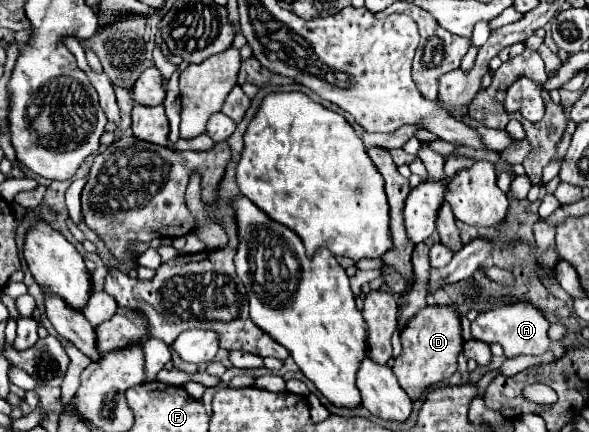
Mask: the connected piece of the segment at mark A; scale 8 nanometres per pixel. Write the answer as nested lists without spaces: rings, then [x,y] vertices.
[[[513,302],[513,304],[505,304],[499,306],[495,310],[487,310],[481,312],[475,322],[471,322],[471,332],[473,338],[481,340],[481,342],[499,342],[505,348],[505,356],[507,358],[515,358],[519,354],[533,354],[533,356],[541,356],[547,351],[552,351],[556,360],[563,358],[566,354],[566,346],[563,343],[557,343],[549,338],[549,322],[543,316],[543,312],[533,304],[525,304],[525,302]]]

